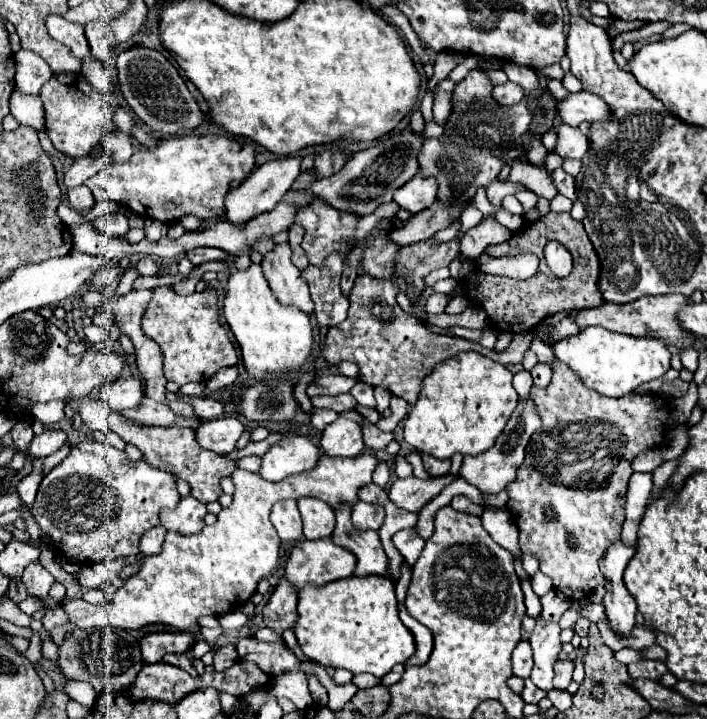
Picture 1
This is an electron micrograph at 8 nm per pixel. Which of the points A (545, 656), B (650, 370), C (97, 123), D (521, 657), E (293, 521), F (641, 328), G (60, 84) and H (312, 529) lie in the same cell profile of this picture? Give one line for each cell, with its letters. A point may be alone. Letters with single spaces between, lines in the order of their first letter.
A
B
C G
D
E
F
H

